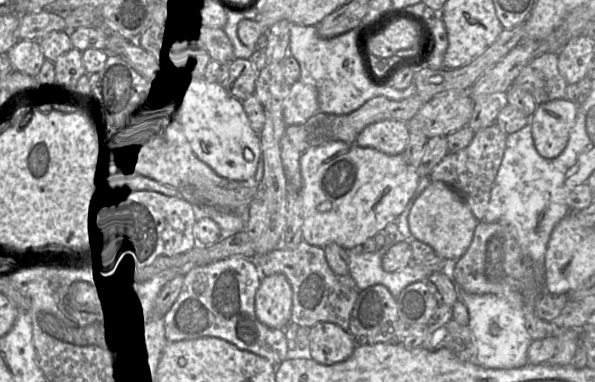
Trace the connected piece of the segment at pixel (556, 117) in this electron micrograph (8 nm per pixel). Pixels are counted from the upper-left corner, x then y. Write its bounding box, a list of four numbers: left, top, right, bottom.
[529,99,578,159]

